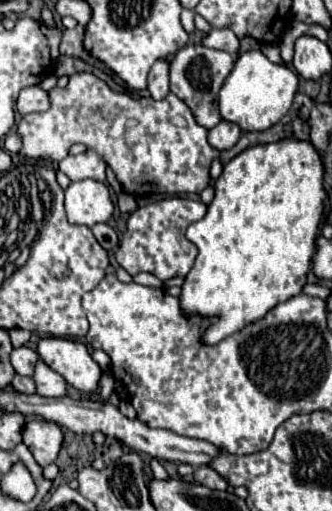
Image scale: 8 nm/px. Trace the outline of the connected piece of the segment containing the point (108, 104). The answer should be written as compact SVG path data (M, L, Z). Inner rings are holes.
M79 71L69 77L67 87L53 87L49 99L49 111L23 115L17 123L17 135L23 143L21 155L61 161L67 157L71 145L83 143L113 169L127 195L201 193L211 181L207 167L219 157L219 151L207 143L207 129L195 121L191 109L177 95L169 93L161 101L153 97L133 99L127 93L111 91L93 73ZM173 119L180 123L173 123ZM127 123L131 123L129 129Z

